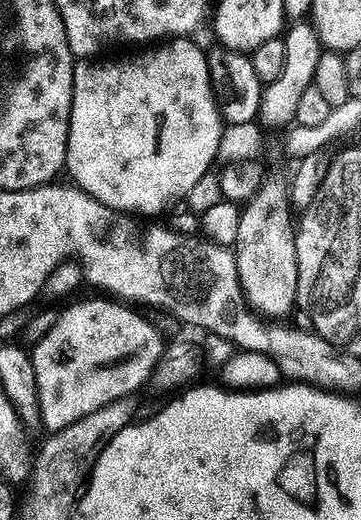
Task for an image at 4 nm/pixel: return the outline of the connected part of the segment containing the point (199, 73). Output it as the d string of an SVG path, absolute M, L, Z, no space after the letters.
M176 37L160 42L158 45L139 49L136 55L123 55L120 59L103 59L107 57L92 57L80 59L75 64L73 73L73 97L71 98L71 120L67 134L67 162L66 170L71 170L74 186L84 190L99 203L105 204L115 213L130 213L132 216L155 215L158 211L174 208L174 203L186 200L187 194L209 173L211 162L215 163L218 156L219 142L225 128L222 117L215 104L213 89L209 81L209 65L207 51L195 44L191 37Z

